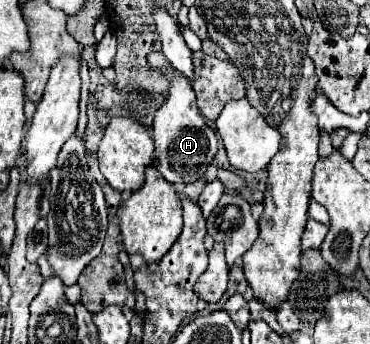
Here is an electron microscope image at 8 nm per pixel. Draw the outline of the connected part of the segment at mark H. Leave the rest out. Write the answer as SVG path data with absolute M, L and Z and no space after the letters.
M159 52L149 54L147 60L151 62L151 66L159 68L163 74L173 74L169 96L165 98L165 104L157 110L155 120L153 120L155 164L159 172L163 174L163 178L169 182L183 182L183 184L195 182L205 174L207 166L217 154L217 136L207 126L205 118L199 114L199 108L195 104L195 92L189 80L185 80L185 76L181 76L177 70L169 68L169 62Z

